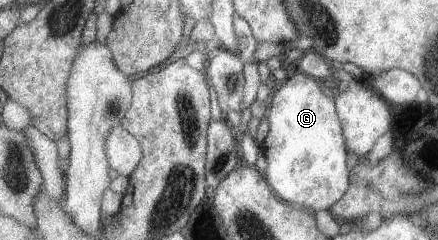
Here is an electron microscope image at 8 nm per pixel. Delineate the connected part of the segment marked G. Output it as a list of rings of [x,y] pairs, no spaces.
[[[296,71],[274,94],[267,118],[270,130],[263,142],[267,160],[264,174],[270,186],[277,192],[279,198],[298,207],[313,212],[331,209],[344,198],[351,183],[349,164],[347,164],[348,147],[342,119],[336,108],[336,100],[323,94],[315,78]]]

